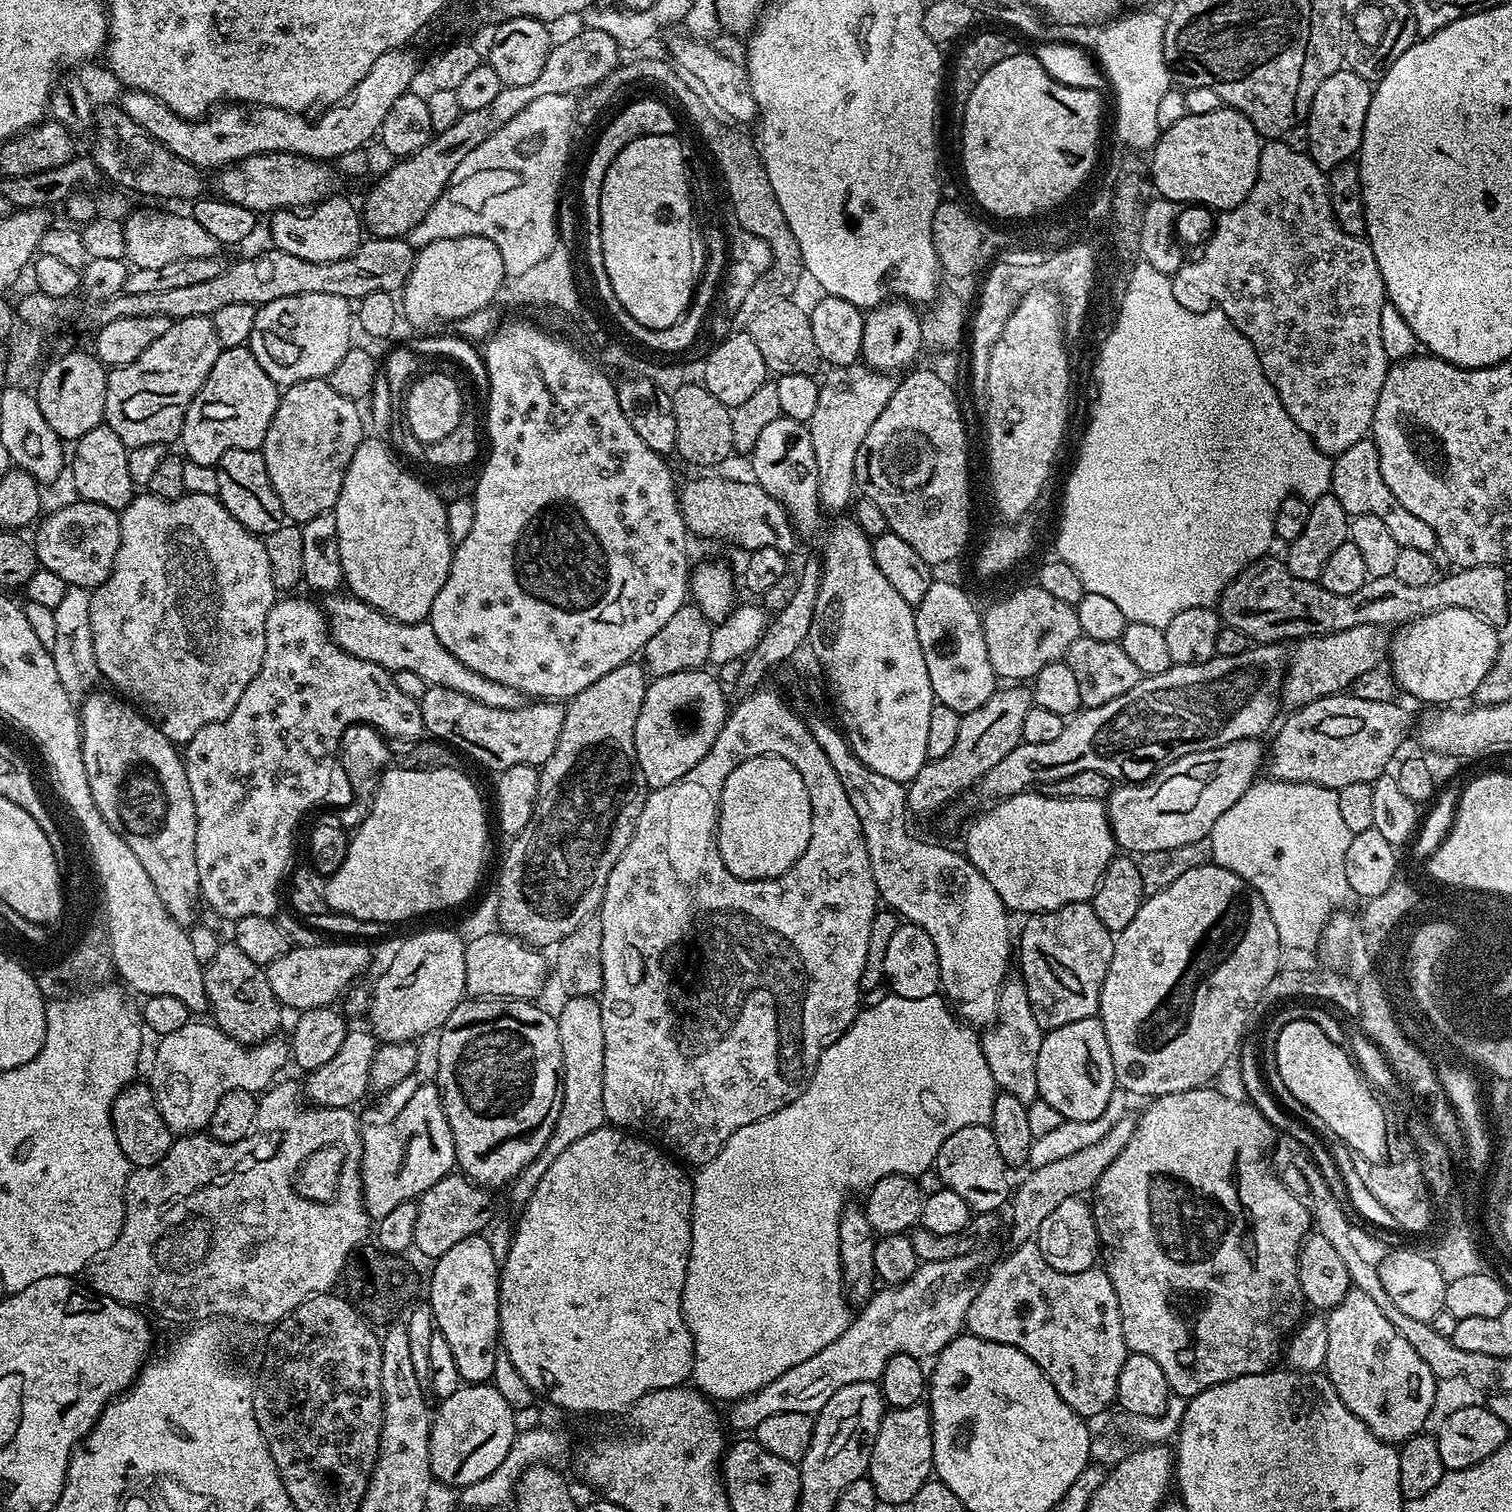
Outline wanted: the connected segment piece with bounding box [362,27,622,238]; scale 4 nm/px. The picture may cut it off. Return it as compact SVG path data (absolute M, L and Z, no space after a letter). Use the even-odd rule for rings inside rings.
M581 27L580 32L573 34L569 40L553 43L550 54L546 58L546 66L542 66L542 74L534 78L527 86L501 87L498 98L485 107L469 112L461 112L458 122L450 126L450 130L442 130L433 135L432 141L422 150L397 159L396 164L372 189L362 204L362 224L376 238L404 238L414 230L426 214L438 202L438 198L446 190L454 170L462 166L466 154L477 146L482 146L490 134L502 130L510 118L522 114L534 98L542 98L546 94L579 93L594 87L602 78L614 71L622 60L622 50L610 38L610 34L602 34L602 30Z

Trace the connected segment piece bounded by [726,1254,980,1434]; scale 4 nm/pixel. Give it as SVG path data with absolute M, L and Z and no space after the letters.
M973 1254L962 1258L950 1258L946 1262L921 1263L916 1269L916 1273L906 1282L881 1287L872 1293L867 1304L859 1309L860 1312L851 1317L848 1322L848 1329L834 1342L830 1342L814 1358L806 1358L806 1362L798 1362L798 1366L790 1366L786 1374L778 1374L774 1382L762 1386L749 1396L743 1396L741 1400L735 1401L732 1408L726 1412L726 1420L729 1425L740 1431L740 1434L755 1433L757 1426L766 1418L771 1418L774 1414L806 1414L812 1416L830 1402L830 1398L842 1386L854 1386L854 1382L879 1381L882 1370L886 1370L886 1362L894 1358L894 1354L910 1354L917 1358L935 1358L940 1355L940 1351L948 1345L955 1336L961 1335L965 1327L964 1319L970 1310L970 1302L976 1296L976 1288L968 1288L968 1279L976 1272L979 1266L979 1255Z

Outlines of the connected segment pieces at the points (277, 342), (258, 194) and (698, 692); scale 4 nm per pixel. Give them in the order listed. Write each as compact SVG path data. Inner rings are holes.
M302 294L294 298L278 298L278 302L257 307L254 330L250 330L247 347L252 349L262 370L266 370L266 374L270 374L278 386L297 384L303 380L323 380L332 373L334 366L338 366L338 362L342 362L342 354L353 347L352 328L354 332L353 305L334 294Z
M263 152L261 156L251 156L245 160L227 165L215 173L216 188L223 199L238 206L246 206L257 214L271 214L277 210L308 210L333 195L336 180L327 163L312 160L308 156L295 156L293 152Z
M708 670L658 676L649 683L634 730L638 766L649 789L678 782L682 774L694 770L694 766L706 758L730 711L723 691L719 679Z

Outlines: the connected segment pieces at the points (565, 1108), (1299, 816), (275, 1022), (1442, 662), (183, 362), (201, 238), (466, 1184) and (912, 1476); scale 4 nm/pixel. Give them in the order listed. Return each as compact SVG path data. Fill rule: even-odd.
M571 996L567 997L559 1011L557 1011L556 1025L559 1030L559 1041L562 1043L563 1072L561 1087L561 1104L559 1108L558 1121L554 1124L550 1138L547 1139L546 1146L542 1148L542 1153L530 1162L529 1166L523 1168L525 1172L536 1172L536 1176L543 1177L550 1168L551 1163L559 1154L562 1154L571 1143L578 1138L584 1138L586 1134L593 1133L594 1130L605 1125L607 1116L605 1106L602 1101L602 1079L605 1073L605 1038L602 1031L602 1014L600 1001L593 996Z
M1271 778L1261 779L1248 788L1238 802L1232 806L1220 818L1214 822L1210 839L1212 842L1212 858L1217 864L1221 864L1226 870L1238 874L1247 882L1256 893L1266 902L1270 910L1270 918L1274 918L1274 927L1278 929L1278 938L1285 949L1301 948L1308 952L1316 943L1321 943L1326 932L1326 925L1333 919L1336 907L1344 899L1353 895L1350 886L1346 882L1346 850L1350 850L1350 842L1354 833L1346 830L1346 822L1342 819L1342 814L1338 811L1338 791L1334 788L1327 788L1321 784L1303 784L1302 782L1286 782L1285 780L1273 780Z
M221 943L218 954L203 965L203 970L210 1016L217 1028L245 1046L261 1044L279 1033L276 1031L284 1020L285 1009L274 990L270 990L267 971L261 965L250 962L237 944Z
M1440 608L1428 616L1417 616L1397 632L1400 633L1393 635L1390 640L1390 671L1399 685L1399 691L1404 694L1409 692L1424 704L1440 704L1436 706L1448 706L1456 702L1452 700L1464 700L1467 696L1469 699L1482 678L1490 674L1502 643L1501 637L1496 637L1497 629L1488 621L1470 610L1457 608Z
M195 316L182 318L169 323L166 334L158 338L147 350L142 350L138 358L129 364L115 365L109 371L106 382L106 406L104 420L118 438L129 448L138 446L171 445L170 442L179 441L180 431L186 418L186 410L190 402L202 390L210 370L214 370L214 362L218 362L221 354L218 334L214 334L214 322L210 316Z
M132 212L123 221L126 234L126 260L135 269L156 270L167 263L182 258L216 256L220 245L217 240L206 234L203 226L198 226L190 214L179 216L176 212Z
M462 1174L443 1176L430 1190L419 1197L416 1209L418 1218L414 1226L414 1248L422 1255L435 1258L446 1254L450 1246L462 1242L464 1238L479 1235L489 1222L492 1214L491 1196L485 1189L473 1183Z
M923 1403L914 1406L906 1406L905 1408L893 1408L885 1411L880 1429L878 1430L878 1438L874 1438L874 1446L870 1454L870 1462L866 1479L872 1483L874 1490L878 1494L878 1498L882 1503L911 1503L914 1494L918 1494L918 1490L922 1490L922 1486L933 1475L932 1466L932 1450L934 1441L932 1439L932 1413Z

